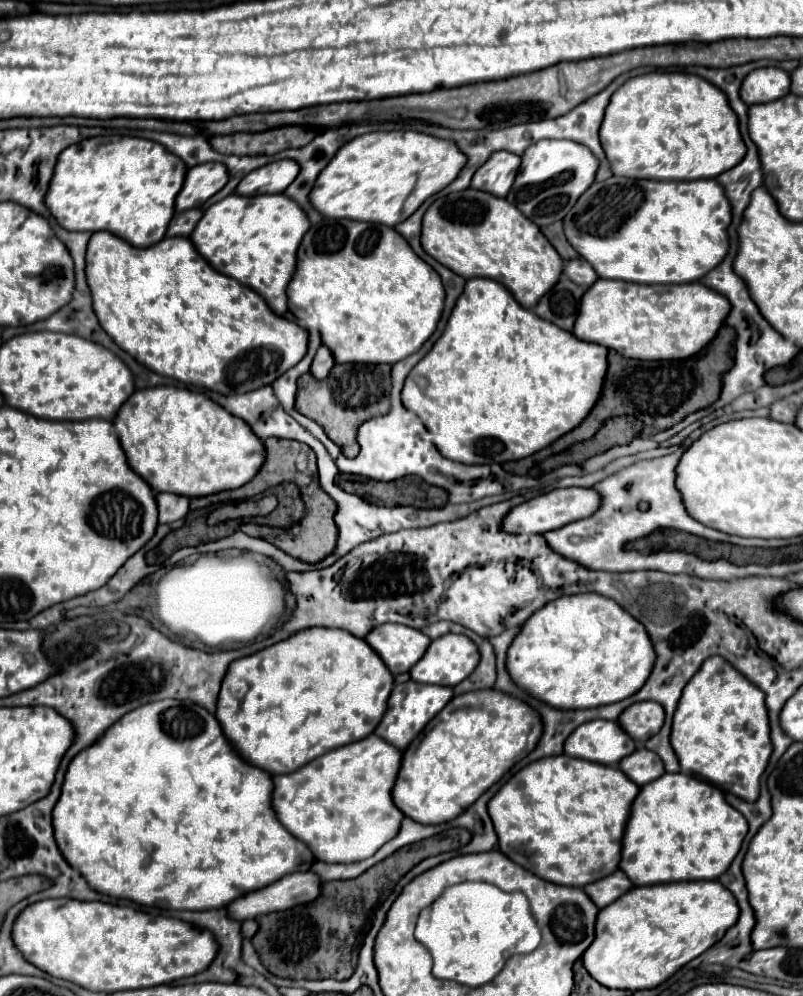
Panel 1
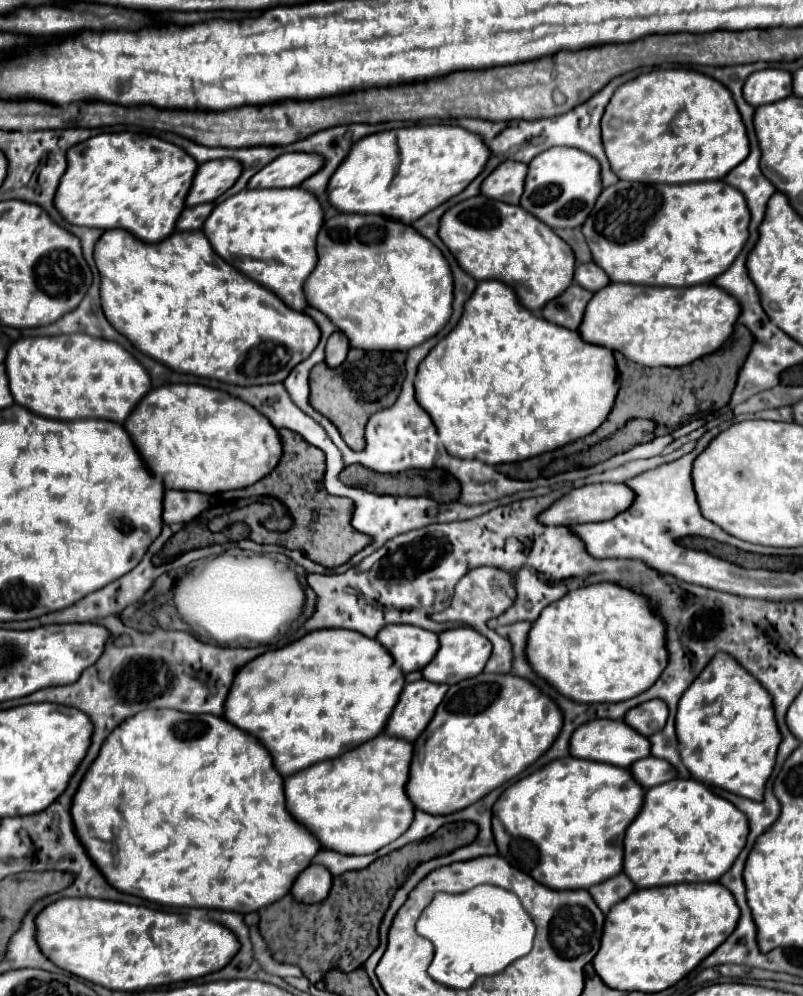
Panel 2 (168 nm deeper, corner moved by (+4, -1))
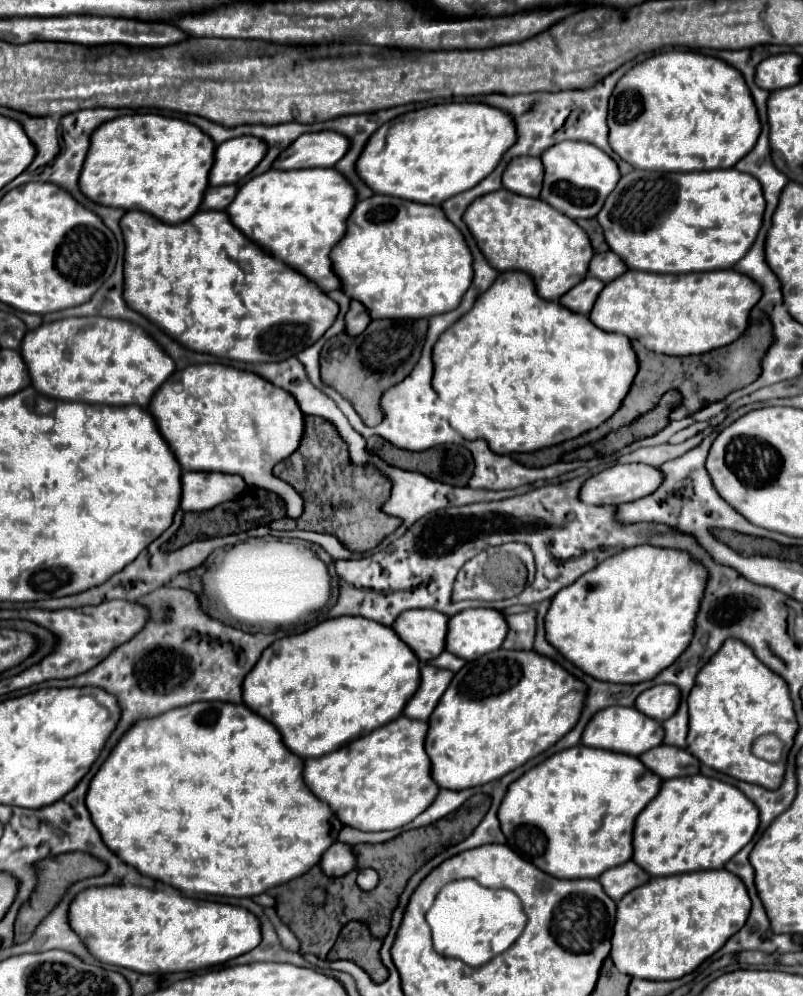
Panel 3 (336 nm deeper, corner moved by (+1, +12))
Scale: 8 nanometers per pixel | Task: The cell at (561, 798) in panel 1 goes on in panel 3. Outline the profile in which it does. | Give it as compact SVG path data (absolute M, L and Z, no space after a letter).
M575 745L555 753L513 781L503 797L497 817L501 821L501 831L507 837L507 845L541 871L557 879L597 879L605 869L631 859L635 817L657 795L659 787L661 779L645 769L637 757Z

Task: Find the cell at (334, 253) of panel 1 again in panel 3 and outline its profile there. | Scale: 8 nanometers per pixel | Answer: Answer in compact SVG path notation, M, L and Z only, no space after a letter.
M373 195L355 203L345 225L347 231L343 239L329 253L331 267L341 281L341 291L361 301L371 319L429 319L457 309L473 279L473 259L463 235L451 225L445 213L441 213L441 207L411 203L389 195Z

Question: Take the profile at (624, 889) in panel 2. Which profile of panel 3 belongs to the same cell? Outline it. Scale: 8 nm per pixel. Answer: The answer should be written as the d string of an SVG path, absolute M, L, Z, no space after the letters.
M627 861L623 865L607 869L599 877L599 883L603 885L605 893L613 901L619 901L625 893L629 893L631 889L635 889L647 881L649 881L649 873L645 873L635 861Z

